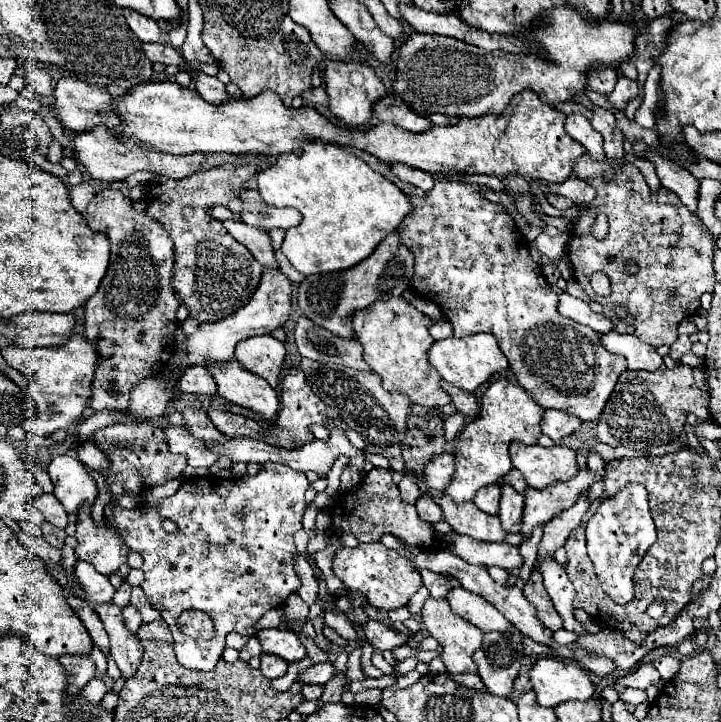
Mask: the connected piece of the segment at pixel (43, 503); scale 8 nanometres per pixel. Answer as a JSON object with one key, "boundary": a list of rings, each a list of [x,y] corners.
{"boundary":[[[44,493],[44,495],[36,497],[36,499],[32,501],[32,505],[38,507],[38,511],[46,517],[48,523],[56,525],[58,529],[66,529],[66,525],[68,525],[68,515],[66,515],[66,511],[62,511],[62,505],[58,503],[58,499],[54,499],[52,493]]]}

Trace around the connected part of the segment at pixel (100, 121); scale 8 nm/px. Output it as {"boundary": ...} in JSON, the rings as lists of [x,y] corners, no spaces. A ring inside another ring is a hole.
{"boundary":[[[66,77],[66,79],[60,79],[54,87],[54,115],[64,127],[68,127],[76,133],[86,131],[86,129],[96,127],[96,125],[118,129],[118,127],[122,127],[122,119],[116,113],[116,109],[112,107],[114,99],[116,97],[110,95],[102,87],[92,87],[92,85],[80,81],[76,77]]]}

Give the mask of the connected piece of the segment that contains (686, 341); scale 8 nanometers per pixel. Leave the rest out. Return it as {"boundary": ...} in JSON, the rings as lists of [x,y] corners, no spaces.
{"boundary":[[[678,335],[678,339],[670,345],[670,357],[672,357],[674,361],[680,361],[680,357],[690,351],[690,347],[692,347],[690,337],[688,337],[688,335]]]}

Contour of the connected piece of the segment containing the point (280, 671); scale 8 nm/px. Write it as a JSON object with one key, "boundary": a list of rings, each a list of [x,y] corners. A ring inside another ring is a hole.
{"boundary":[[[262,655],[262,663],[260,663],[260,673],[268,679],[274,679],[274,677],[282,677],[288,669],[288,663],[284,659],[278,659],[276,655]]]}

